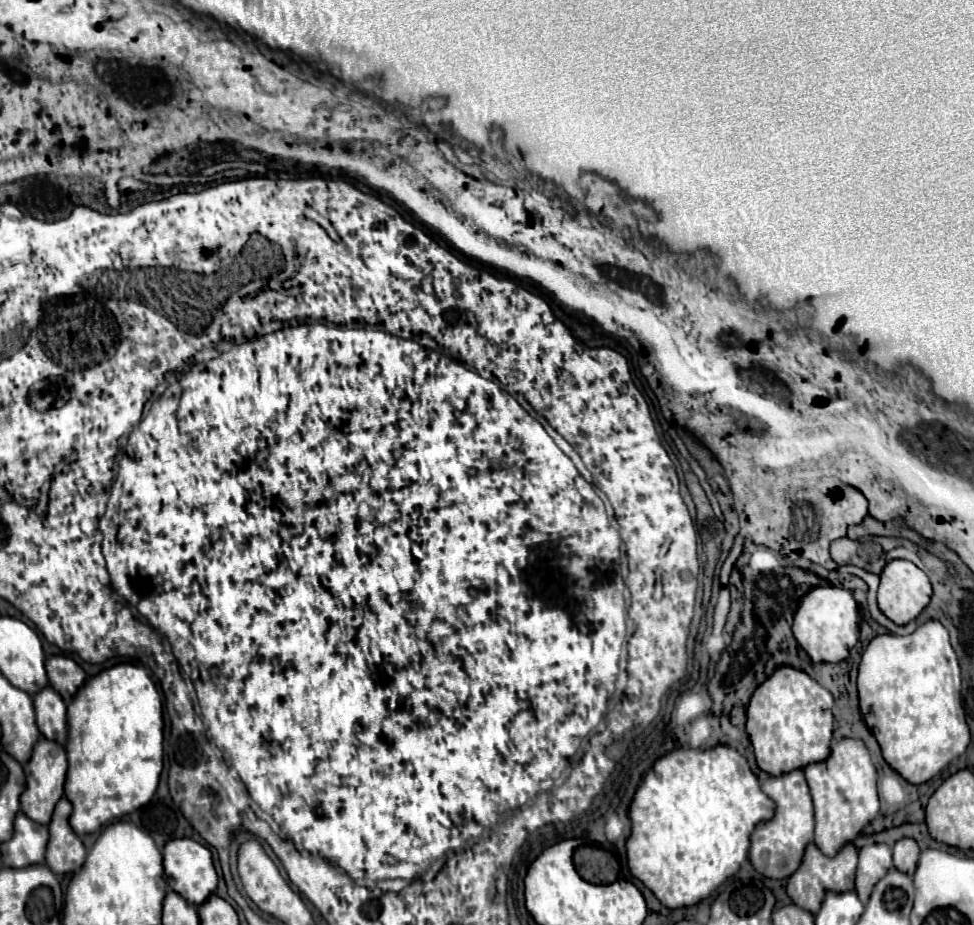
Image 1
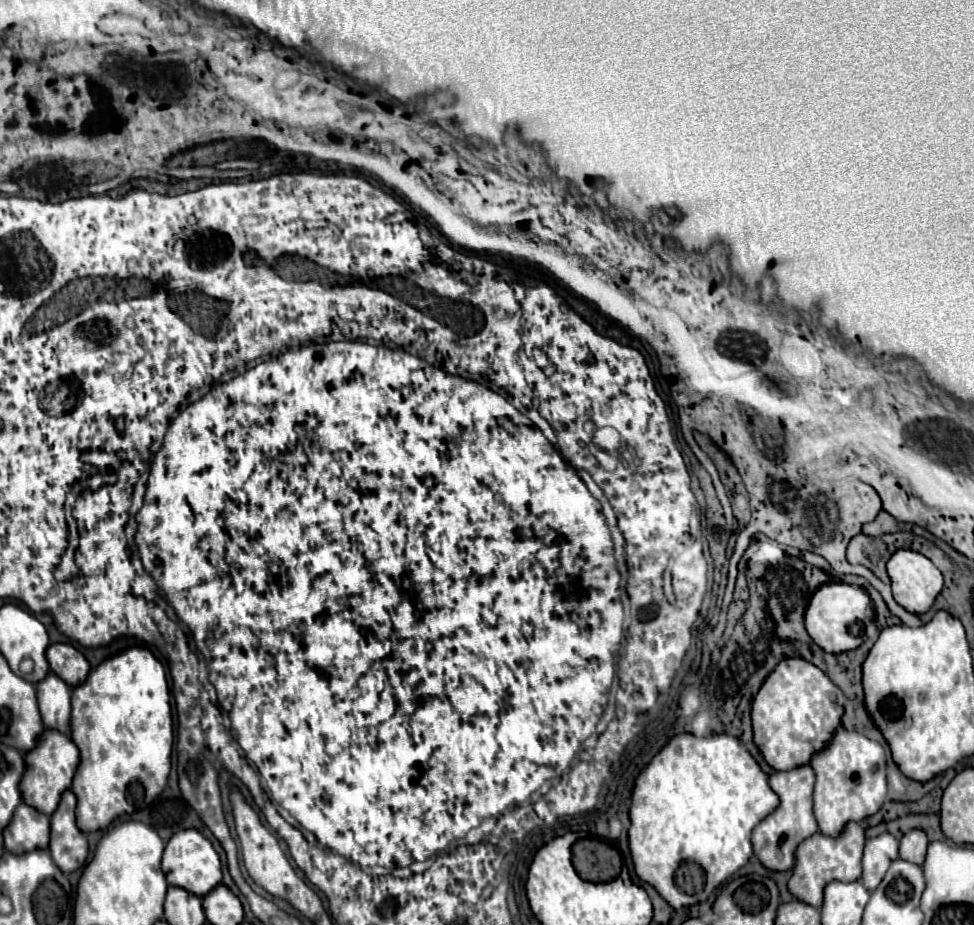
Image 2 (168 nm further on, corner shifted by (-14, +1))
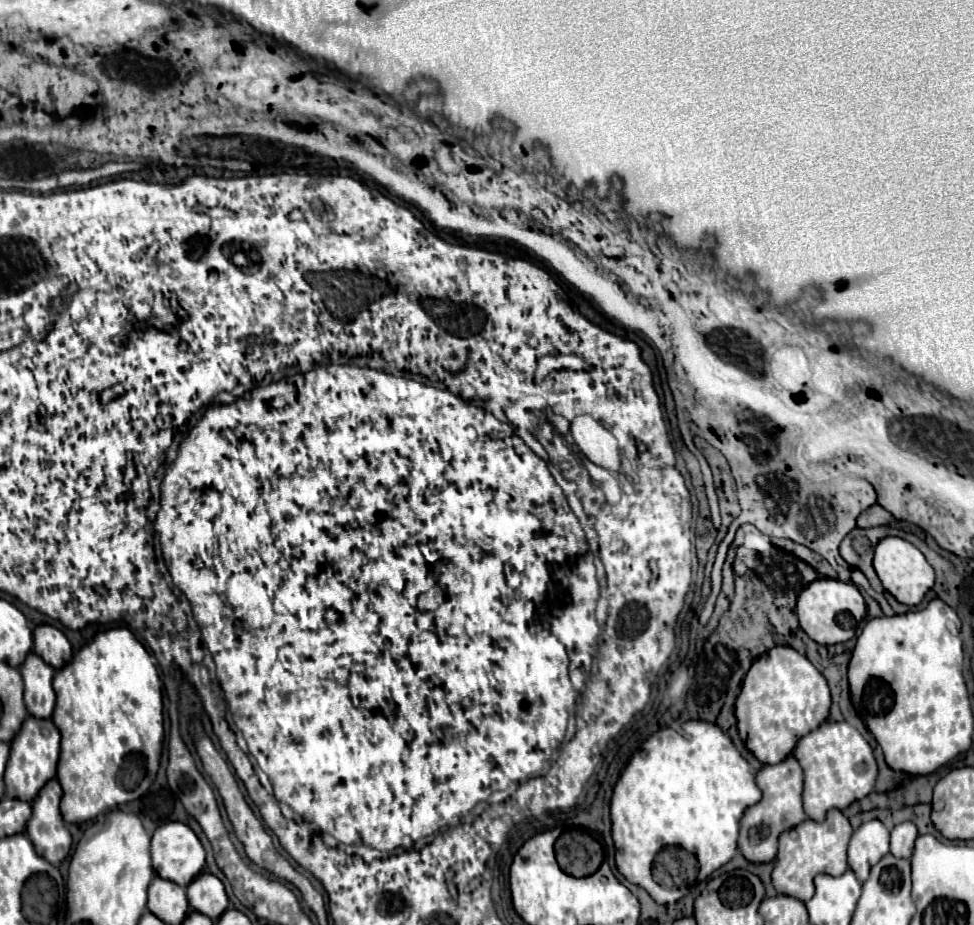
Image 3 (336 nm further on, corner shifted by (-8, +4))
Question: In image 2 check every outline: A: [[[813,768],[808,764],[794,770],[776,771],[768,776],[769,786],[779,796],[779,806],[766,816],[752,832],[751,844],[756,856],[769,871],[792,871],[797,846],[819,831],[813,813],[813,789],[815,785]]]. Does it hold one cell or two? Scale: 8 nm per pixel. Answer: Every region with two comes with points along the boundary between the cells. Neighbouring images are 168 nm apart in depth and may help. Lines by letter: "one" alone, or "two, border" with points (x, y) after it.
A: one

